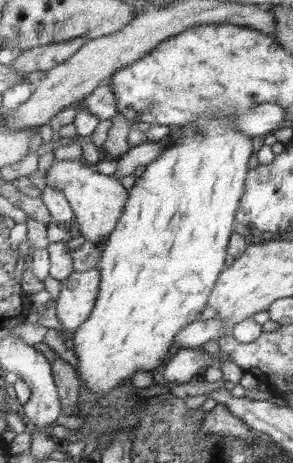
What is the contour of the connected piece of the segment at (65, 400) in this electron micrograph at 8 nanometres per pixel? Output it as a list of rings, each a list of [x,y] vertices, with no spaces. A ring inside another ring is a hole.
[[[59,357],[51,366],[63,415],[75,416],[82,384],[77,370]]]

